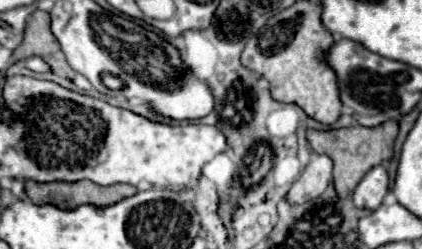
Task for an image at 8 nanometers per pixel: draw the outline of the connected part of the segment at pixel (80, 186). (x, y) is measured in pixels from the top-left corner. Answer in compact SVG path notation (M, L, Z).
M25 180L25 194L33 204L51 202L59 208L77 208L81 204L115 204L127 196L133 196L137 190L129 184L111 184L99 186L91 180L79 182L35 182Z

